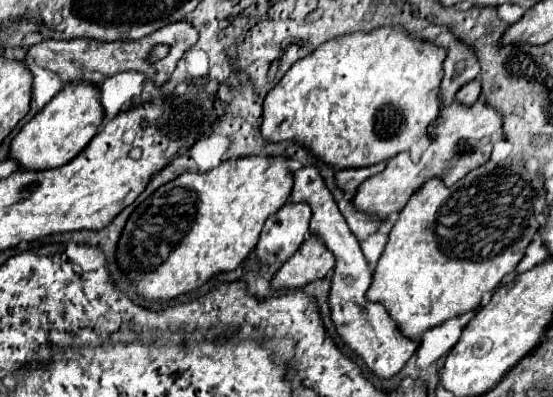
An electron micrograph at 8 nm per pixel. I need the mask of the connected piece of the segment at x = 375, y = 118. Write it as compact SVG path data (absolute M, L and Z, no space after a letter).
M384 26L384 28L376 28L372 32L352 32L334 40L328 40L324 44L320 44L312 54L308 54L306 58L298 60L286 74L284 78L268 92L266 100L264 100L264 122L262 122L262 136L270 142L282 142L282 140L296 140L302 142L304 146L308 146L322 162L332 164L334 168L362 168L362 166L372 166L378 162L384 162L392 156L396 156L398 152L410 150L414 156L420 156L428 146L430 146L430 138L428 138L428 126L440 116L440 82L444 78L444 64L446 58L446 50L440 46L434 46L430 42L424 42L416 36L410 36L404 28L400 26Z

